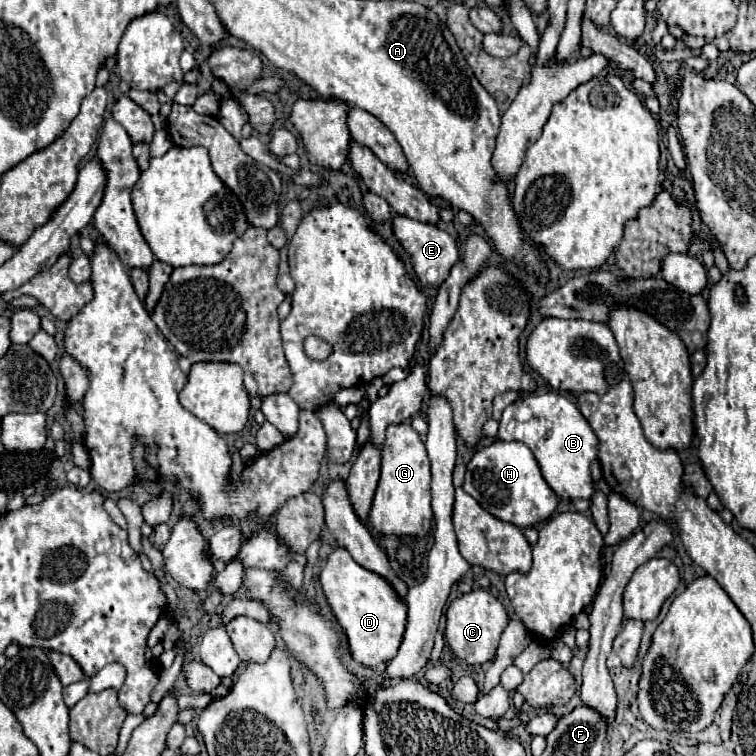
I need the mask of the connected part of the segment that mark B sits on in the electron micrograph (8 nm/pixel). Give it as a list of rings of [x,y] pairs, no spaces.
[[[531,393],[511,403],[501,417],[497,437],[525,443],[533,451],[547,485],[563,499],[589,499],[597,487],[607,495],[611,493],[605,481],[595,485],[589,475],[589,465],[597,457],[597,437],[593,429],[579,409],[559,393]]]

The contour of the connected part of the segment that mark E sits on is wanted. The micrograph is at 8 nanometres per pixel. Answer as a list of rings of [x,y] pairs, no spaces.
[[[397,215],[393,219],[393,231],[395,231],[395,237],[407,249],[407,253],[411,255],[413,269],[415,269],[415,273],[417,273],[417,277],[419,277],[419,281],[423,285],[439,287],[447,279],[447,275],[451,273],[451,267],[455,267],[455,263],[459,263],[459,259],[461,259],[457,241],[447,231],[443,231],[443,229],[439,229],[435,225],[421,223],[421,221]]]

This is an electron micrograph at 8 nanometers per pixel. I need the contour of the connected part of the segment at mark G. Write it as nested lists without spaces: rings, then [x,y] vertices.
[[[409,423],[387,427],[385,443],[381,447],[381,479],[375,491],[369,523],[377,533],[393,533],[399,537],[423,537],[431,529],[431,473],[429,457],[419,433]]]

